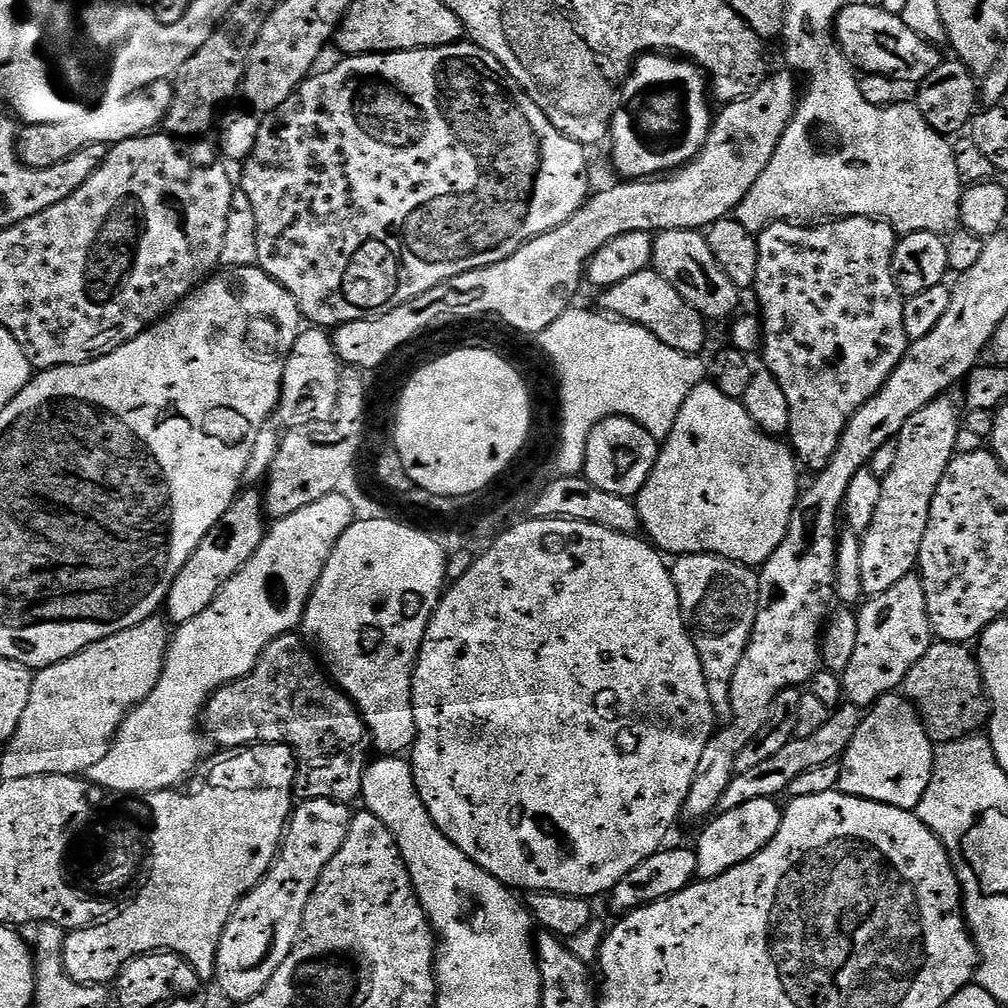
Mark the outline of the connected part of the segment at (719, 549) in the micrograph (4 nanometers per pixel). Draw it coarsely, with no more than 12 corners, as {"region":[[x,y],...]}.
{"region":[[682,402],[638,507],[672,558],[763,566],[798,461],[743,403]]}

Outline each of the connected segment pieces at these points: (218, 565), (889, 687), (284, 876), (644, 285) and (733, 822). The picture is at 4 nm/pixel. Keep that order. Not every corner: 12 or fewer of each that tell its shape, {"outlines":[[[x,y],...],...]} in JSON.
{"outlines":[[[241,491],[182,566],[166,601],[198,618],[266,535],[261,493]],[[919,575],[863,601],[842,674],[861,710],[895,693],[934,633]],[[295,805],[280,855],[241,898],[214,976],[257,996],[302,935],[349,805]],[[651,267],[603,289],[607,315],[700,356],[703,314]],[[775,799],[751,800],[703,825],[697,877],[757,856],[780,829]]]}

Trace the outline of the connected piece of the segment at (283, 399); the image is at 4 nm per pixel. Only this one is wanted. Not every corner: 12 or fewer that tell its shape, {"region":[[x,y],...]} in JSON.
{"region":[[305,327],[288,353],[278,416],[288,428],[334,416],[331,335]]}

